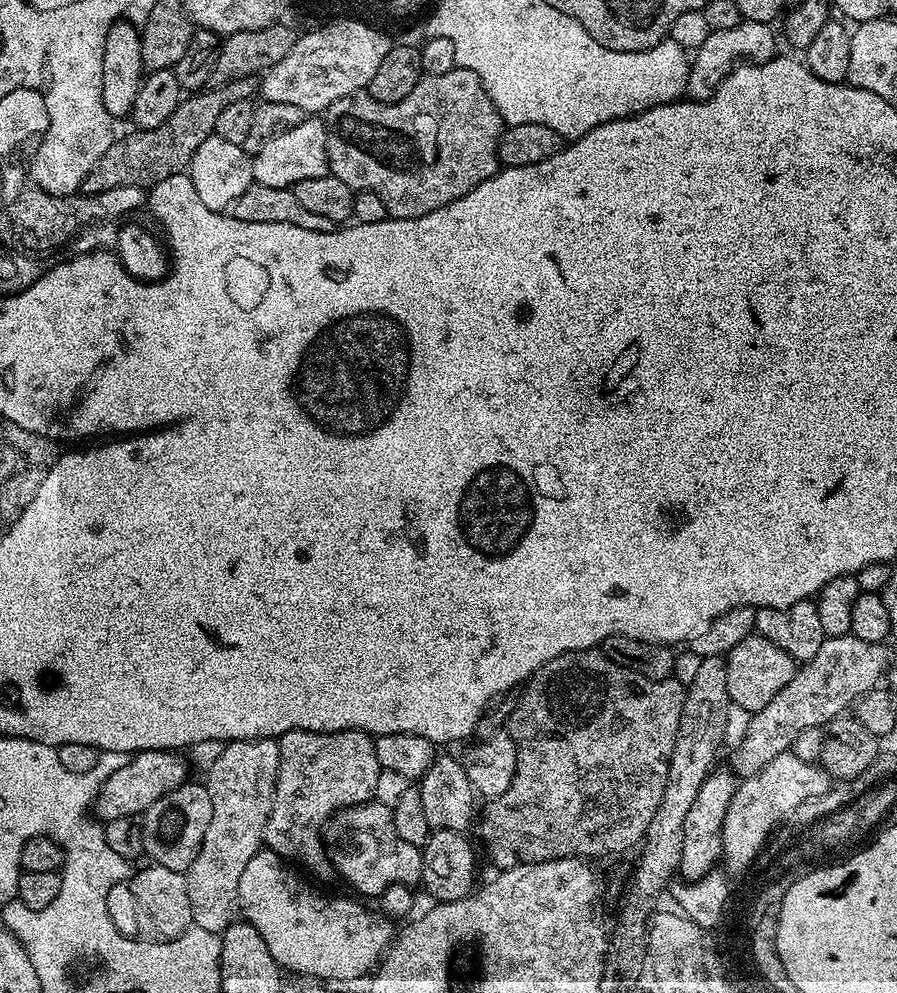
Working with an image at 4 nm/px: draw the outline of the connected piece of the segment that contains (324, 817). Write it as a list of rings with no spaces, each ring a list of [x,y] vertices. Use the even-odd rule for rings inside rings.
[[[295,728],[279,737],[278,743],[280,765],[264,844],[267,851],[297,865],[305,864],[310,871],[324,876],[333,871],[322,839],[324,825],[343,808],[369,803],[374,797],[381,770],[375,739],[355,730],[311,732]]]

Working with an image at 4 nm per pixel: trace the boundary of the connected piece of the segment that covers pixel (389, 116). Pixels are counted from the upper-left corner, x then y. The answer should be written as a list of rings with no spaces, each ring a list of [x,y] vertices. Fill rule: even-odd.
[[[454,67],[446,74],[425,75],[418,82],[418,86],[414,86],[414,90],[410,90],[410,94],[406,94],[406,98],[402,98],[402,102],[394,102],[393,104],[378,102],[374,97],[369,96],[367,91],[361,90],[346,98],[338,98],[338,102],[334,102],[323,113],[322,119],[326,126],[326,154],[328,155],[329,173],[342,178],[342,182],[346,182],[346,186],[350,186],[356,192],[378,194],[378,198],[382,198],[382,203],[386,206],[389,217],[394,220],[417,220],[420,216],[430,214],[450,202],[470,194],[470,190],[474,190],[474,186],[489,180],[502,167],[500,163],[500,135],[504,132],[506,125],[498,114],[494,102],[486,94],[478,74],[474,74],[474,70]]]

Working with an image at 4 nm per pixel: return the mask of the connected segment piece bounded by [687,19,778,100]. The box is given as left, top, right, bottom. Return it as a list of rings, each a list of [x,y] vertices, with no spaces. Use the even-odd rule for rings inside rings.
[[[741,19],[738,26],[730,26],[730,30],[709,31],[706,42],[695,49],[688,70],[687,95],[693,100],[708,100],[718,90],[718,86],[737,67],[738,62],[763,62],[777,55],[776,36],[772,33],[772,24],[763,24],[753,20]]]

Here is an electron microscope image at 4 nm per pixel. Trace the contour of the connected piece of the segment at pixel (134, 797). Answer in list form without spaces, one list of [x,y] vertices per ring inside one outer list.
[[[150,750],[135,753],[126,762],[126,766],[114,770],[114,774],[110,774],[110,778],[106,778],[106,782],[100,787],[94,805],[95,819],[107,822],[114,818],[139,817],[150,806],[154,806],[154,802],[158,802],[158,798],[162,798],[162,794],[174,790],[189,779],[189,761],[185,757],[184,761],[180,756],[183,755],[176,750],[171,752]]]

